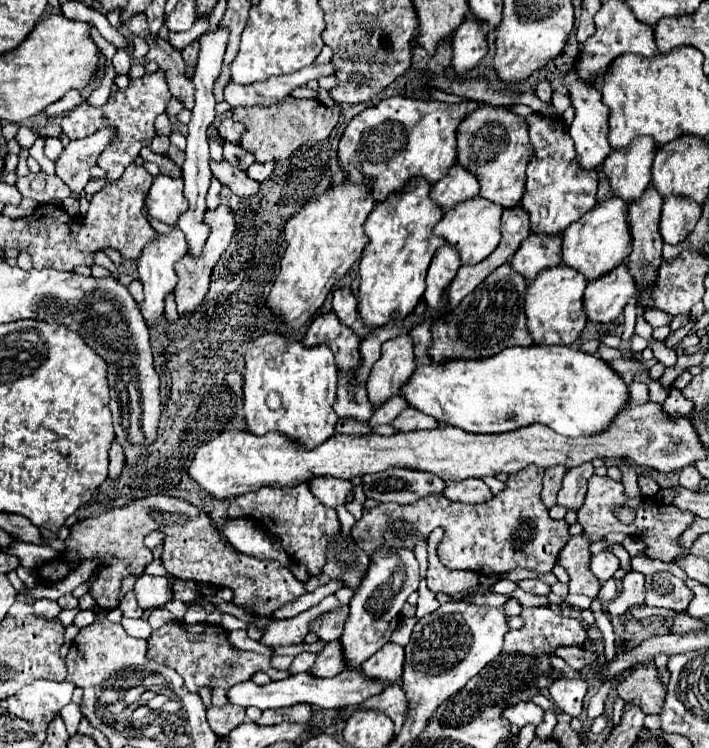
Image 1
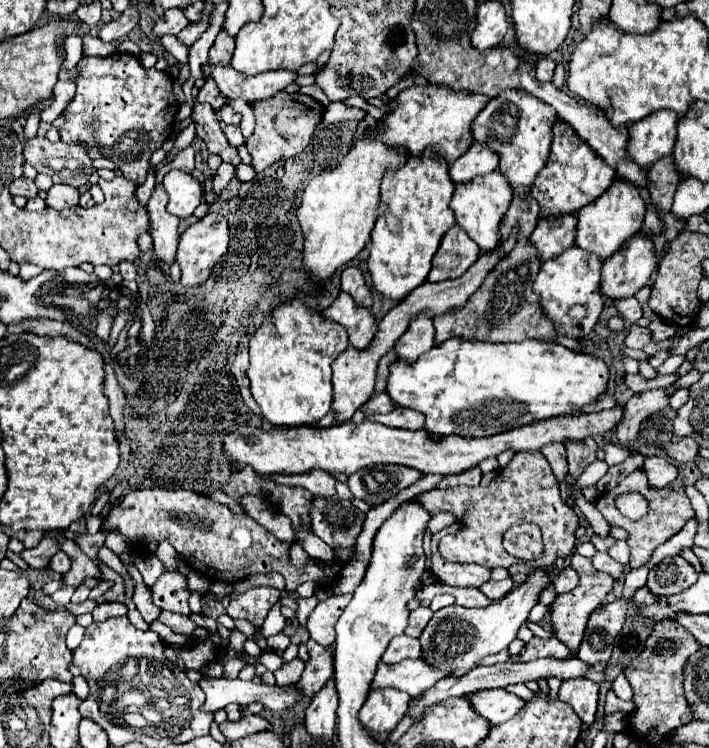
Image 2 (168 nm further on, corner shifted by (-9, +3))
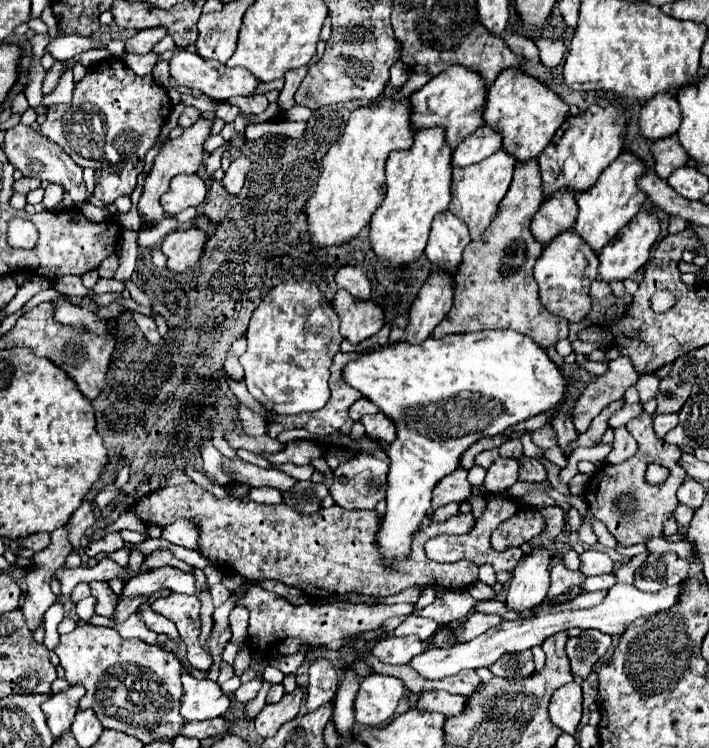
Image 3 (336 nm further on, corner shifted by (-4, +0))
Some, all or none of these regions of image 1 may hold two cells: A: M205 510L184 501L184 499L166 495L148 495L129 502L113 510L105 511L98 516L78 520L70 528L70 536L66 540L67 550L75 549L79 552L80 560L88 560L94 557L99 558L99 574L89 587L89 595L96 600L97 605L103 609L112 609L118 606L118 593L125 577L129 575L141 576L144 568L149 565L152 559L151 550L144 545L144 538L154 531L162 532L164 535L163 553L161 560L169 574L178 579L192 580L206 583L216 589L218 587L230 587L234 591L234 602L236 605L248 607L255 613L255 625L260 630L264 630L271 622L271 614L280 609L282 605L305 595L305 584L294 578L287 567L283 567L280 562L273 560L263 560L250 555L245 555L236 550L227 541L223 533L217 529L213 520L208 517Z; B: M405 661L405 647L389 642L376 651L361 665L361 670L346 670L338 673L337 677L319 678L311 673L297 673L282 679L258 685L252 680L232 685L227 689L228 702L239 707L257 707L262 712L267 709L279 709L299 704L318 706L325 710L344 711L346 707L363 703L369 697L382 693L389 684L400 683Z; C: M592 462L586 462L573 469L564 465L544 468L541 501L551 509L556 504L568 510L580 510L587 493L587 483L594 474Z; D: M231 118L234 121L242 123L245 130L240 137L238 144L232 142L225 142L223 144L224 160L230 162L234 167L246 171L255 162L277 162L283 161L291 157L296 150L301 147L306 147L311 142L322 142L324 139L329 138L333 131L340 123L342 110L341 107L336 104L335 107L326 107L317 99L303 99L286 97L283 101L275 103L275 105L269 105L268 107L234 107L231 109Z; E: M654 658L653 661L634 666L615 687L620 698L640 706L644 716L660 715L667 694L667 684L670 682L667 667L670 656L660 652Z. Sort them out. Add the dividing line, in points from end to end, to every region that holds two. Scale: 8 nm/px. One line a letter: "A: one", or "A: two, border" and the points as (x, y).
A: one
B: two, border (360, 672), (378, 679), (387, 685)
C: two, border (567, 469), (561, 480), (561, 487), (557, 492), (557, 503)
D: two, border (237, 144), (247, 150), (255, 161)
E: two, border (654, 660), (659, 679), (666, 686)

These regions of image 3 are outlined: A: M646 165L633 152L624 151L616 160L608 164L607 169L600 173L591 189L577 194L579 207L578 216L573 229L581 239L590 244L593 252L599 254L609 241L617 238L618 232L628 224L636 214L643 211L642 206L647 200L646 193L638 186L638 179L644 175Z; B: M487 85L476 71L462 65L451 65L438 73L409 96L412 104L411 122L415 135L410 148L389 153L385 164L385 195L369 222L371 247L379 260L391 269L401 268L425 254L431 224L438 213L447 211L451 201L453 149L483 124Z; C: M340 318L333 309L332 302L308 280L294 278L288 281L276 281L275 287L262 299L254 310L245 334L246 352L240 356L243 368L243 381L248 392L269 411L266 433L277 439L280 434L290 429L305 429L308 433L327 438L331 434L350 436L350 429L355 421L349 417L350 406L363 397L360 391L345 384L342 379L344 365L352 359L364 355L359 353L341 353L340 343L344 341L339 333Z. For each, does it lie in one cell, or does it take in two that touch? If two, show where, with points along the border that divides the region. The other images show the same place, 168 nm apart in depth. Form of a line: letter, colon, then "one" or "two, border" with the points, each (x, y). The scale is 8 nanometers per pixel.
A: one
B: two, border (415, 132), (422, 127), (440, 126), (444, 130), (445, 140), (452, 150)
C: two, border (338, 351), (332, 357), (328, 368), (330, 394), (319, 409), (297, 414), (269, 412)

